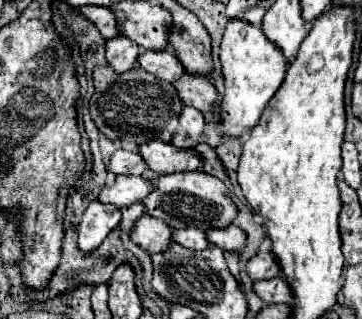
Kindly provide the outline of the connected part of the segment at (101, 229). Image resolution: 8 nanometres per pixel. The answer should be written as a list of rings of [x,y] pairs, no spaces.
[[[97,200],[89,202],[77,226],[77,248],[81,254],[91,254],[101,246],[105,236],[119,224],[121,212],[115,206],[103,206]]]

